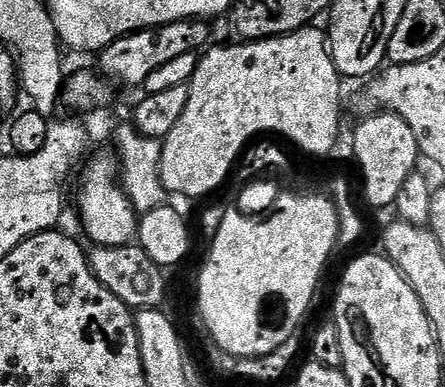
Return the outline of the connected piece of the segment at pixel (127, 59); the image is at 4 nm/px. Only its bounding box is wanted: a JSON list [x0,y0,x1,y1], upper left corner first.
[99,20,209,87]

